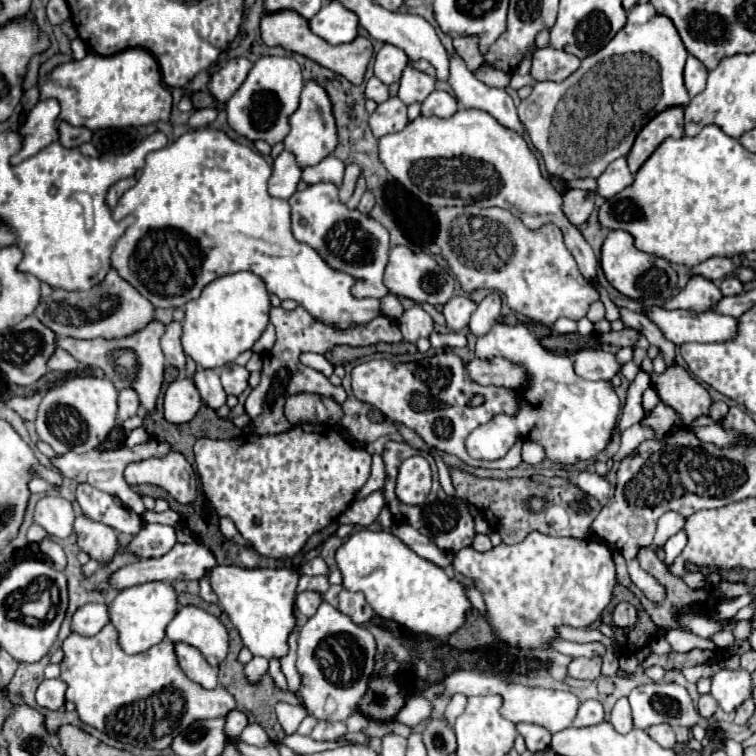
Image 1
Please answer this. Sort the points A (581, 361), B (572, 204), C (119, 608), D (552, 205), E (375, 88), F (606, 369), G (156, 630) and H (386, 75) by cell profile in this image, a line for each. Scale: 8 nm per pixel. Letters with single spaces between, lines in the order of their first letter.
A F
B
C G
D
E
H

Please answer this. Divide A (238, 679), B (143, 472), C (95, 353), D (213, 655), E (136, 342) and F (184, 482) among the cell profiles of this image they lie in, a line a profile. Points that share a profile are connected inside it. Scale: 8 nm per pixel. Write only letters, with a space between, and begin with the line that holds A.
A
B F
C E
D

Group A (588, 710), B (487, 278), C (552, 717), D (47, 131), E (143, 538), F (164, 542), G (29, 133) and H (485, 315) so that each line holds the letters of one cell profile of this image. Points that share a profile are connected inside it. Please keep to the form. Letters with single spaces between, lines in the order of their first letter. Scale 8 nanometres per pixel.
A
B
C
D G
E F
H

